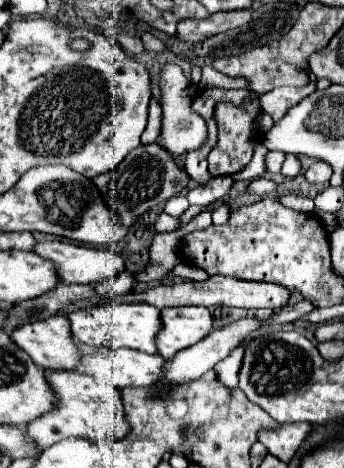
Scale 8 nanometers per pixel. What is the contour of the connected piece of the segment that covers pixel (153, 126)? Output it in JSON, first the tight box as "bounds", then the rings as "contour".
{"bounds":[141,100,161,144],"contour":[[[151,100],[151,106],[149,106],[149,122],[147,122],[147,128],[141,136],[141,142],[143,144],[153,144],[159,140],[159,134],[161,134],[161,106],[157,100]]]}

